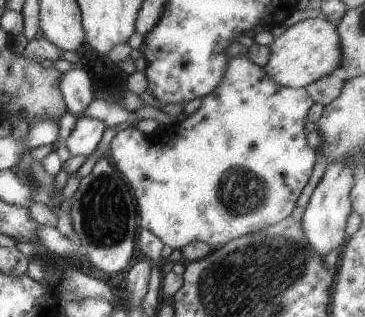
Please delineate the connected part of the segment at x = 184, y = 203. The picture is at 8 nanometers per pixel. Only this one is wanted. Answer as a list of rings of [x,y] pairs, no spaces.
[[[241,54],[237,58],[229,57],[226,60],[223,77],[220,78],[219,83],[211,90],[211,93],[202,98],[201,107],[191,116],[185,117],[179,124],[172,123],[167,126],[162,136],[145,135],[133,125],[115,134],[108,146],[107,156],[131,189],[140,215],[138,218],[139,229],[153,233],[163,246],[168,246],[172,250],[179,250],[191,242],[206,243],[212,248],[217,248],[219,244],[225,245],[241,236],[264,230],[284,220],[291,214],[299,194],[311,177],[312,167],[316,162],[317,152],[309,148],[305,132],[303,132],[306,113],[313,104],[314,101],[307,95],[304,87],[291,89],[274,84],[269,78],[266,78],[261,67],[252,64],[247,57]]]

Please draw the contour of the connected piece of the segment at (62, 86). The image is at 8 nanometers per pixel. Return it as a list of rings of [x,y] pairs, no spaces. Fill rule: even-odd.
[[[69,68],[67,72],[60,73],[58,90],[66,110],[73,116],[82,112],[95,98],[90,77],[85,70],[79,68]]]

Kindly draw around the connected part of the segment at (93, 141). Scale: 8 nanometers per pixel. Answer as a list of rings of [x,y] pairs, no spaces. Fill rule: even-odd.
[[[77,118],[71,133],[65,140],[69,155],[73,157],[91,155],[95,151],[99,140],[102,140],[102,134],[106,128],[102,121],[95,118]]]

